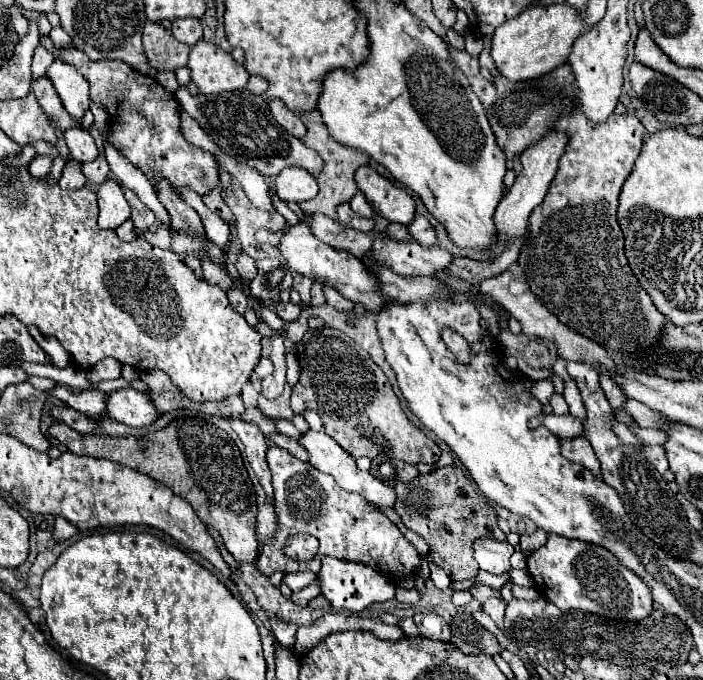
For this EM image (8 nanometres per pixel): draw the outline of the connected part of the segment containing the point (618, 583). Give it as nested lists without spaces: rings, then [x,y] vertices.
[[[549,535],[547,543],[527,557],[527,569],[539,595],[553,601],[561,611],[579,609],[607,619],[641,621],[653,609],[653,595],[645,581],[641,581],[631,569],[623,567],[617,557],[601,545]]]

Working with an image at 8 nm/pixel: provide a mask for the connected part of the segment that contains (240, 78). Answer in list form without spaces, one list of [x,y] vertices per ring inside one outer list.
[[[203,39],[191,47],[187,67],[191,69],[191,81],[199,87],[201,95],[235,91],[249,81],[247,69],[235,63],[231,53],[225,53],[221,47]]]

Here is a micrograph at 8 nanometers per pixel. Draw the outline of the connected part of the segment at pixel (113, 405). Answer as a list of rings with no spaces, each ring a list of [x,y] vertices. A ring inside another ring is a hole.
[[[127,387],[107,395],[105,415],[129,427],[147,427],[157,419],[159,411],[153,407],[147,393]]]

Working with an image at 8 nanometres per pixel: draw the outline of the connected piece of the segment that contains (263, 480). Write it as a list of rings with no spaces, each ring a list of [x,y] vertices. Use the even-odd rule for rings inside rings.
[[[229,419],[233,431],[239,435],[241,443],[245,445],[245,451],[247,451],[247,459],[263,487],[263,491],[267,493],[267,499],[273,501],[273,485],[271,485],[271,471],[267,467],[267,461],[265,461],[265,451],[267,451],[267,441],[265,441],[265,435],[257,429],[257,425],[251,425],[247,421],[241,421],[241,419]]]

